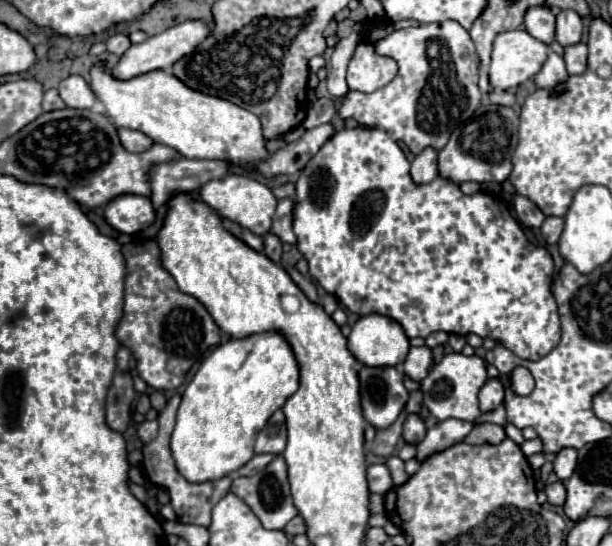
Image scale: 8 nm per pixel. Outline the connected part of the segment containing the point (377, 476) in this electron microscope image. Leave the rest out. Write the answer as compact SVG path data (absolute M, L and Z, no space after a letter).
M382 463L370 465L370 467L368 467L368 485L370 485L370 491L372 491L372 493L384 495L386 491L390 491L390 489L394 487L390 469L388 469L386 465L382 465Z

